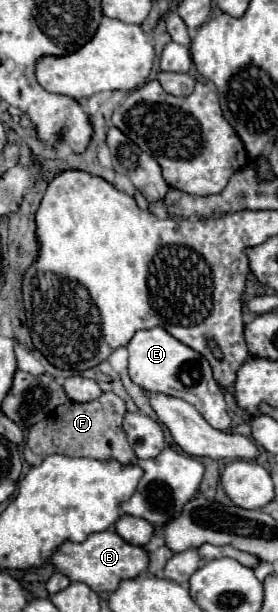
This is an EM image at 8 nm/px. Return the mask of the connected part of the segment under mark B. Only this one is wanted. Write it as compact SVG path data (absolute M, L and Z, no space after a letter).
M102 531L102 533L92 533L84 543L66 541L52 553L50 563L58 573L66 575L70 581L82 581L88 587L92 587L96 593L104 595L112 593L120 579L132 579L142 571L146 571L148 555L142 547L126 543L118 533Z

